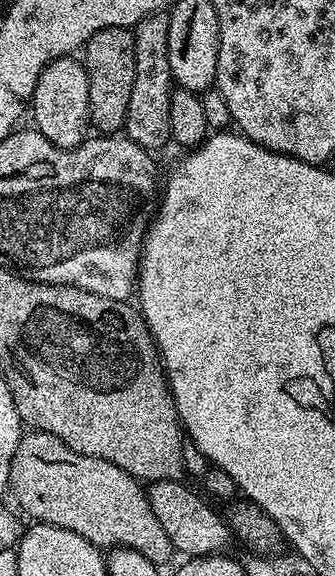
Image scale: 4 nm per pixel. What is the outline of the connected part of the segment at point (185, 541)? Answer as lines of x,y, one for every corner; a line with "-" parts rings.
155,480
149,485
148,495
152,514
160,520
160,526
164,526
164,534
172,542
175,553
183,557
213,556
227,551
226,548
232,541
232,533
225,519
218,516
205,504
207,501
201,495
197,496
192,489
182,480

